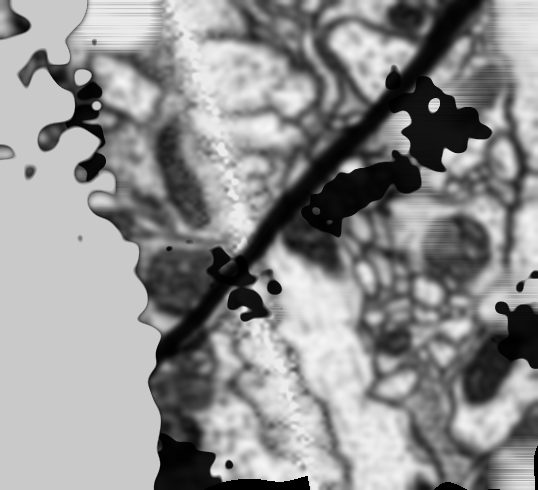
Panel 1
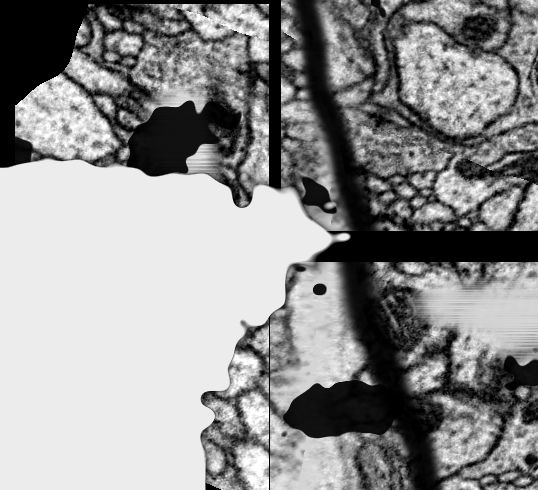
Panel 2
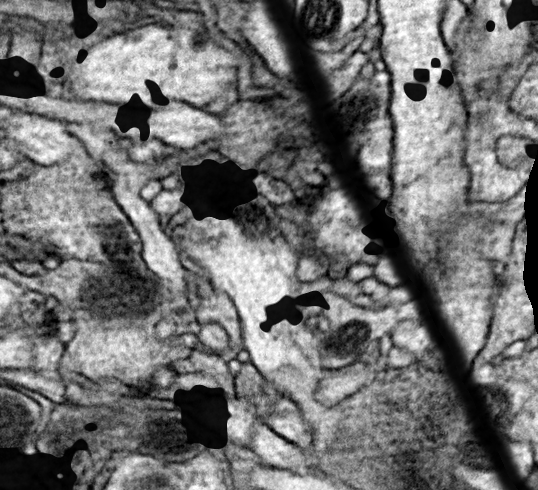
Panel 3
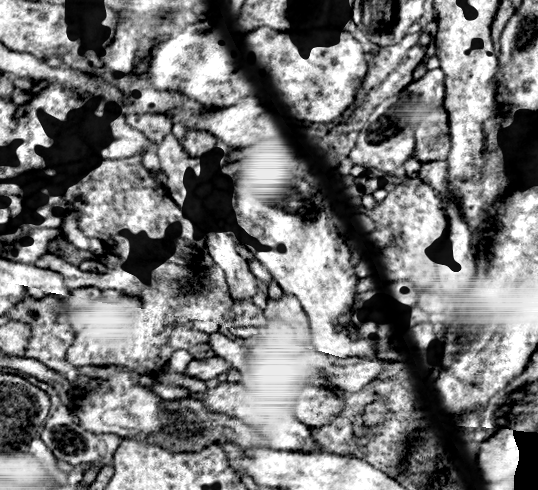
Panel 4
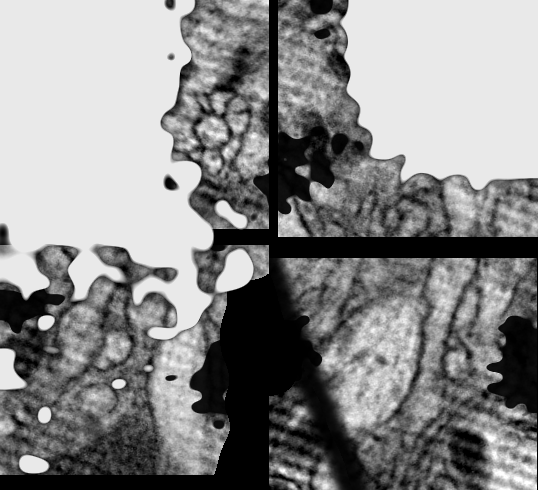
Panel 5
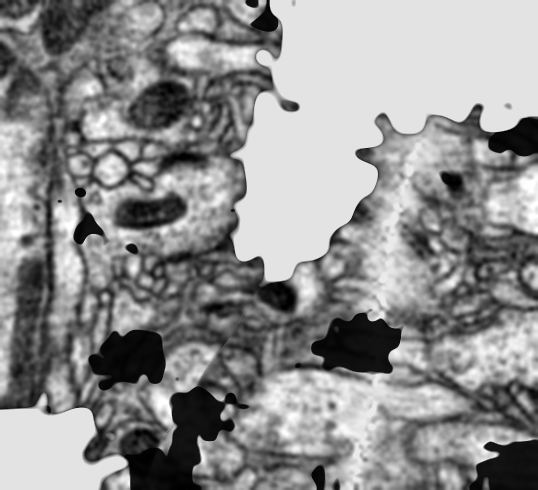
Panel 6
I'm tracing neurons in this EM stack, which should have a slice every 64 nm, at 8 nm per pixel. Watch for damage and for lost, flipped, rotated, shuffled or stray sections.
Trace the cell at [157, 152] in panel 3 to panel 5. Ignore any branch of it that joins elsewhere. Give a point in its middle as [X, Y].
[457, 361]

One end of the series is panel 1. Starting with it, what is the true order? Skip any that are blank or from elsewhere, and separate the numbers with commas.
1, 2, 3, 4, 5, 6

